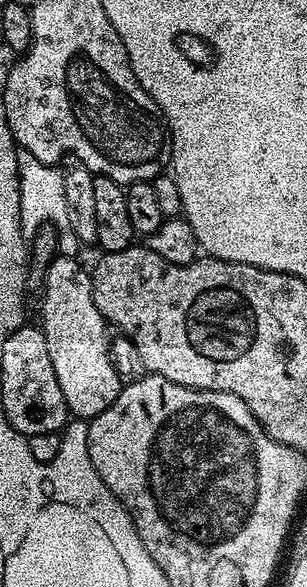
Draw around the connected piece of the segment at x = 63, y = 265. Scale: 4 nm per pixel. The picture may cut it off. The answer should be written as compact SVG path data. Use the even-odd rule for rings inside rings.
M57 255L47 265L44 276L44 305L40 308L39 323L44 329L46 350L50 350L50 362L54 366L54 374L58 374L58 386L62 386L62 398L66 398L66 406L73 417L91 421L102 414L118 398L122 387L122 379L115 370L109 352L110 331L104 316L94 306L92 293L92 277L89 269L79 264L79 259Z

